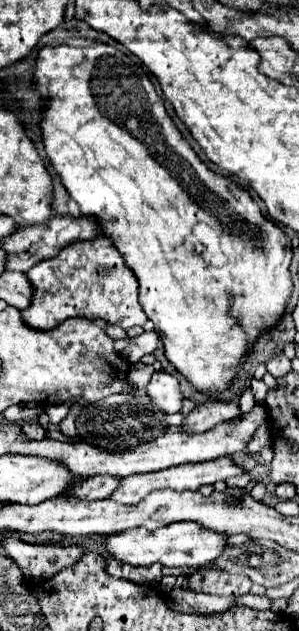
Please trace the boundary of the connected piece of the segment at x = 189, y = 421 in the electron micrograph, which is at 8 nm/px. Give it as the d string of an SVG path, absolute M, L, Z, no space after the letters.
M210 399L206 403L200 403L184 421L184 431L208 431L208 427L214 427L216 423L230 421L238 417L240 403L238 401L218 401Z

